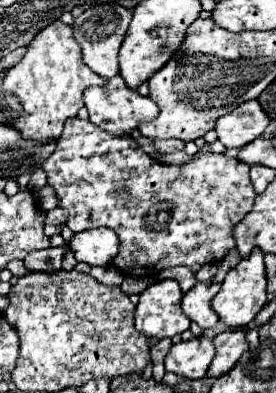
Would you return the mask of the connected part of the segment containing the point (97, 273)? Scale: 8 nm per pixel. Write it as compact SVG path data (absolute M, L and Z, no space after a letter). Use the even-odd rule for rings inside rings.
M94 266L90 274L104 286L120 286L124 280L124 274L118 272L114 266Z

